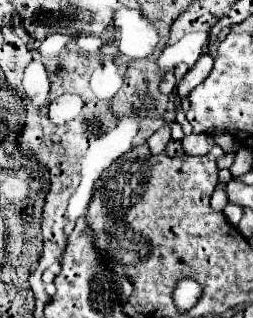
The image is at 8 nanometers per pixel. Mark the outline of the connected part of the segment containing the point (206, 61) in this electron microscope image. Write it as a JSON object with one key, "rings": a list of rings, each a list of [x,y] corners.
{"rings":[[[206,54],[206,56],[200,56],[198,58],[198,62],[184,74],[184,78],[182,78],[182,82],[176,86],[176,94],[178,94],[178,98],[180,100],[184,100],[208,74],[210,74],[210,70],[212,70],[212,66],[214,66],[214,58],[210,56],[210,54]]]}

